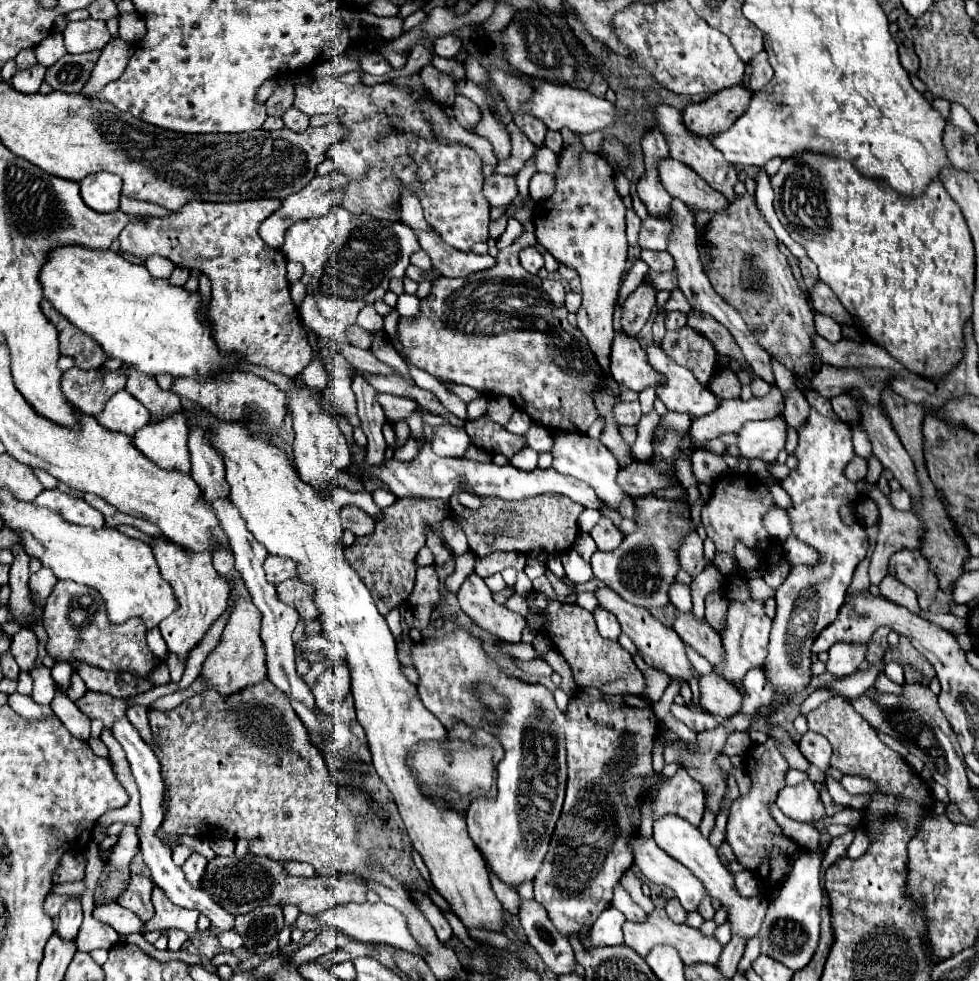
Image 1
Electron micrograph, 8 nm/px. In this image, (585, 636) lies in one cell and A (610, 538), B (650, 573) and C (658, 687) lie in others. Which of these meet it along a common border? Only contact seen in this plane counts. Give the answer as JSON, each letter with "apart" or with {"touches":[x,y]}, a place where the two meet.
{"A":"apart","B":"apart","C":{"touches":[641,672]}}

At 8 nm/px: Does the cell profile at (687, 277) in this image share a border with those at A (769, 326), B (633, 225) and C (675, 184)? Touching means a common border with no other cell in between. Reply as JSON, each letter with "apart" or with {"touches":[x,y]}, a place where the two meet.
{"A":{"touches":[736,310]},"B":"apart","C":{"touches":[683,202]}}

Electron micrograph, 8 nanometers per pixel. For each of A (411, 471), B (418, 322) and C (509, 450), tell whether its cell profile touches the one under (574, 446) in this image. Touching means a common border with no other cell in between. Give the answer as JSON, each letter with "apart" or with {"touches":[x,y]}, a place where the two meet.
{"A":{"touches":[581,481]},"B":{"touches":[568,432]},"C":"apart"}

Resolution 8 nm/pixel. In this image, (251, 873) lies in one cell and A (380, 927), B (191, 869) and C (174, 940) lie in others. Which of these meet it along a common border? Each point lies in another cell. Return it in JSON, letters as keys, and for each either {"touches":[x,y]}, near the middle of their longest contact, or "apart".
{"A":{"touches":[327,910]},"B":{"touches":[203,875]},"C":"apart"}

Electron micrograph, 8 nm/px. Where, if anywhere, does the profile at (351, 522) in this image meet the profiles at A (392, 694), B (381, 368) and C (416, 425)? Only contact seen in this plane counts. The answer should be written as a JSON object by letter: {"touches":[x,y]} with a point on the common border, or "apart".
{"A":{"touches":[358,508]},"B":"apart","C":"apart"}

